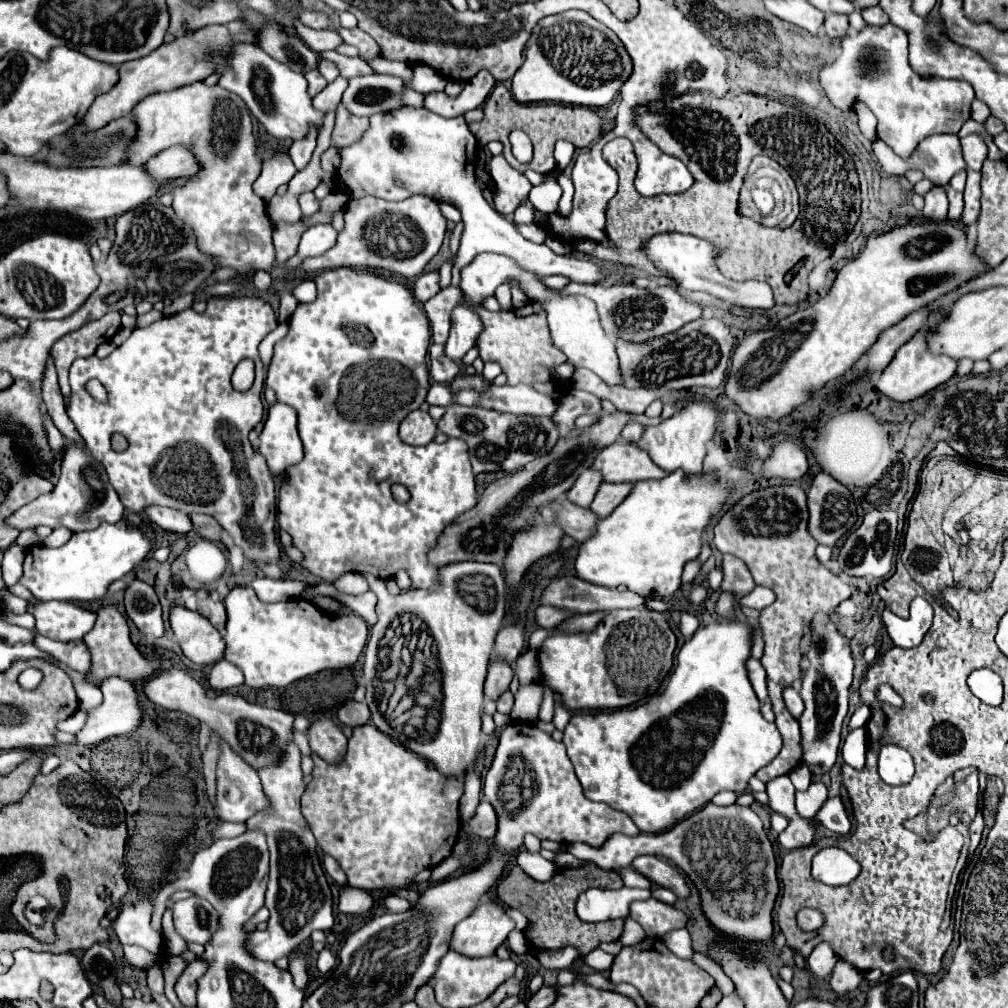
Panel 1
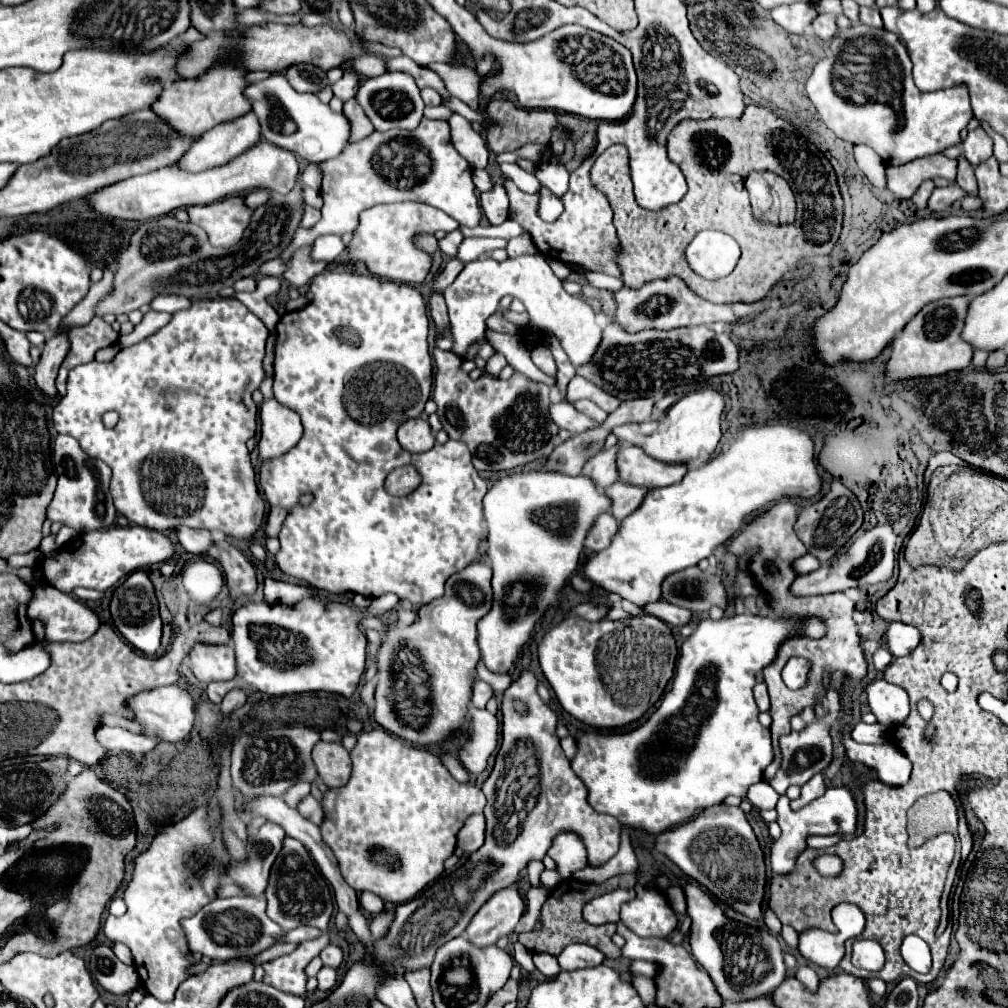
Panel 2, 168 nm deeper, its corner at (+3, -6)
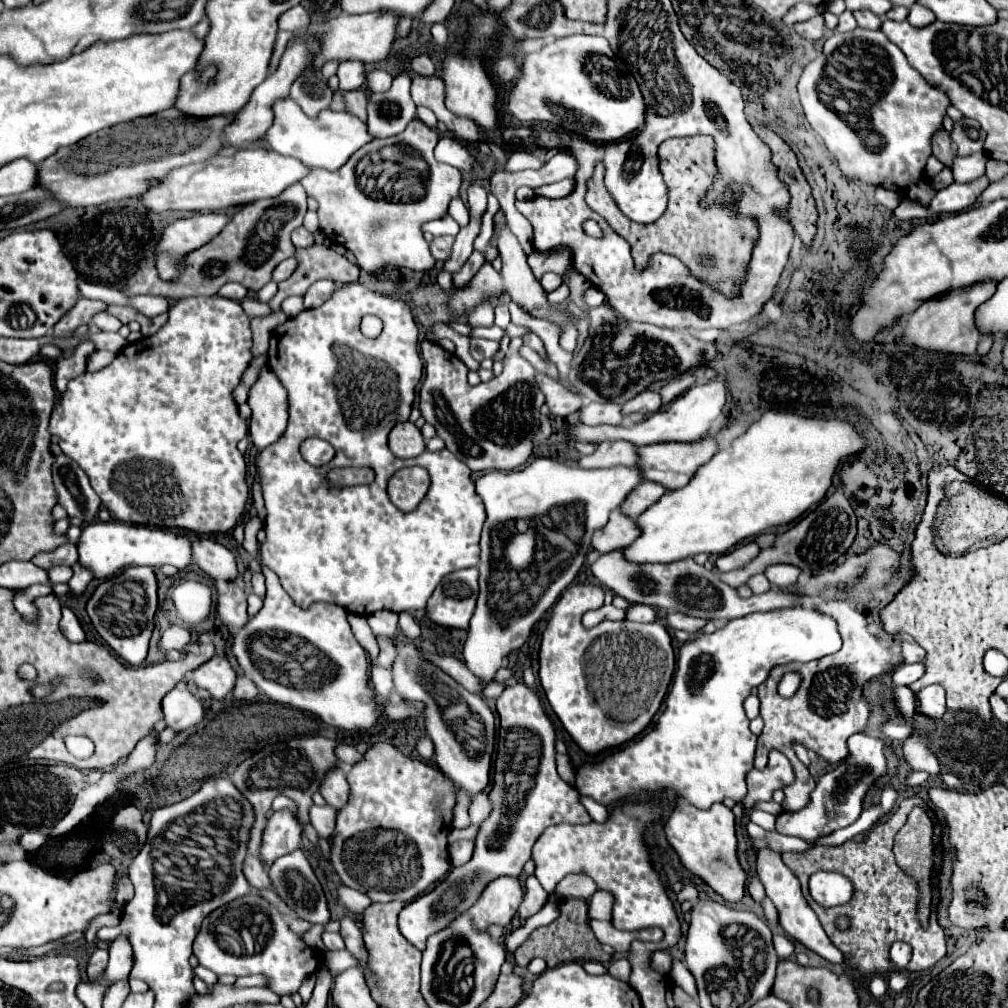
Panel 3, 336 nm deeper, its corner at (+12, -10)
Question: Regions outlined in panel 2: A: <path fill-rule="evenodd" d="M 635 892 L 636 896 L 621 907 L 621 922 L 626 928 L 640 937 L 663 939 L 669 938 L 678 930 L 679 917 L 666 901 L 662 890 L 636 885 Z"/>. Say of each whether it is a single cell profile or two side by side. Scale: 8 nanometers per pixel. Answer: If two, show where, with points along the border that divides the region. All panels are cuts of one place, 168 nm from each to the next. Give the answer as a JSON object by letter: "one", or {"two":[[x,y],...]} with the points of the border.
{"A":"one"}

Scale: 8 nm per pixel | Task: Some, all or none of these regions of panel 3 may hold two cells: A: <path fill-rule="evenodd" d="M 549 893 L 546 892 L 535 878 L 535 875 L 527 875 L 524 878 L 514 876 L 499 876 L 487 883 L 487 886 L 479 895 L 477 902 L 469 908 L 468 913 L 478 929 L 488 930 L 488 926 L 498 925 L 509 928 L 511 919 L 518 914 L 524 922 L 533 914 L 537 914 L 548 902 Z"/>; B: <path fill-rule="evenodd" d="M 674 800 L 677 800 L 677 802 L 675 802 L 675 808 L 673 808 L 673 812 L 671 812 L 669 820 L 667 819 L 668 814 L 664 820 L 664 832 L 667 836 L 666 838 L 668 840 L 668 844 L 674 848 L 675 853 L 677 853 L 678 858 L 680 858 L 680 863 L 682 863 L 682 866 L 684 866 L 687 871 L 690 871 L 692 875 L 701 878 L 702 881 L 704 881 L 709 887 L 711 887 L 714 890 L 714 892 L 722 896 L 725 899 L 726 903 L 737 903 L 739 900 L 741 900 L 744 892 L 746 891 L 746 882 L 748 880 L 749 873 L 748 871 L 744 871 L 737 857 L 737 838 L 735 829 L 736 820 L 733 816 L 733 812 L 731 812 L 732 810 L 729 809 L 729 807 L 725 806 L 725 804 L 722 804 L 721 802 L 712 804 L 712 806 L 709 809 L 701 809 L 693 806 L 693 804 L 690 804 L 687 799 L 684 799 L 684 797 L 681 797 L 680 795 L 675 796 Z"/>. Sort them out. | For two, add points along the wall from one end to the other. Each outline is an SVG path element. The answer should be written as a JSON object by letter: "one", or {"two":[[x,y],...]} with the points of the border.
{"A":{"two":[[523,878],[523,895],[518,905],[517,913]]},"B":"one"}

